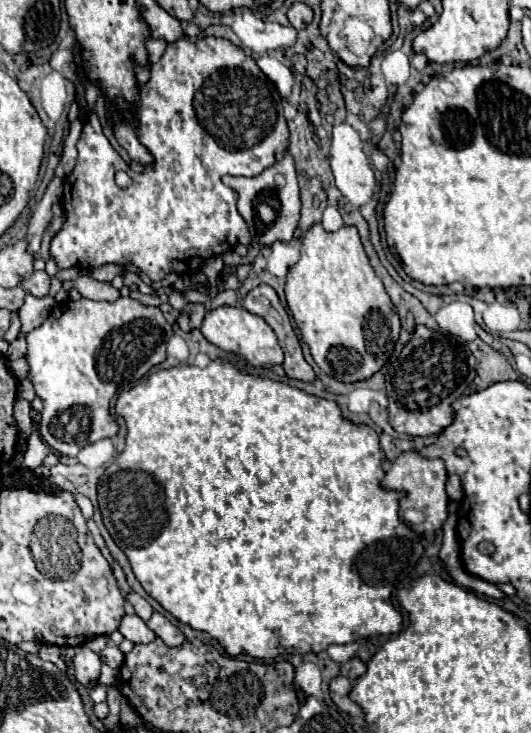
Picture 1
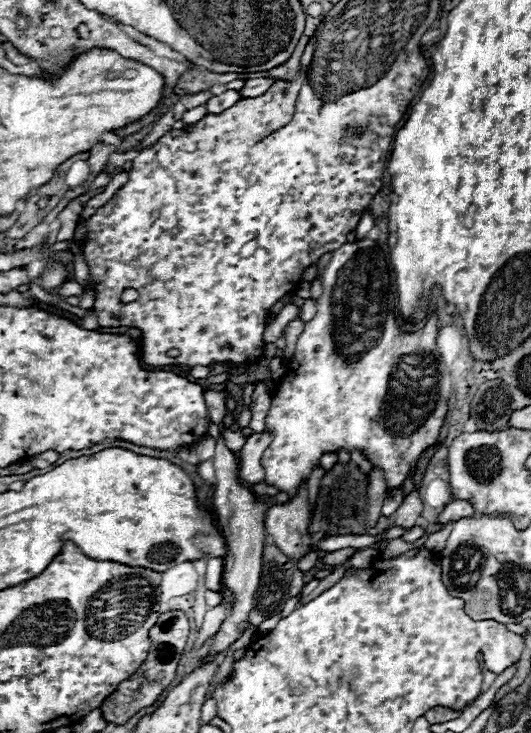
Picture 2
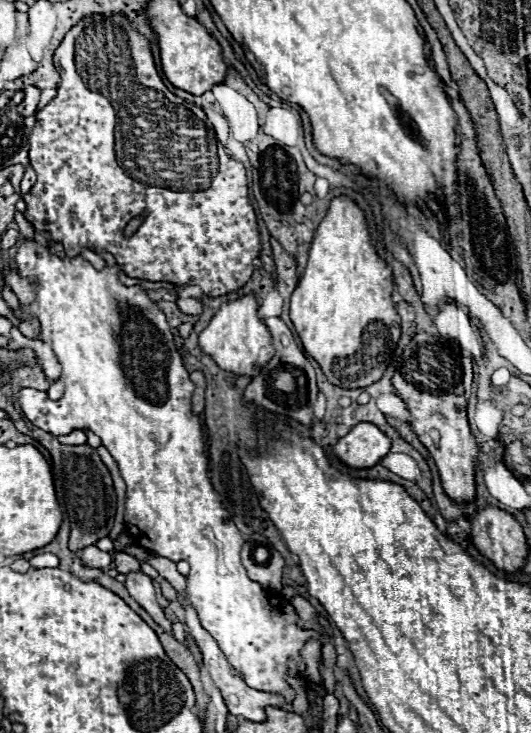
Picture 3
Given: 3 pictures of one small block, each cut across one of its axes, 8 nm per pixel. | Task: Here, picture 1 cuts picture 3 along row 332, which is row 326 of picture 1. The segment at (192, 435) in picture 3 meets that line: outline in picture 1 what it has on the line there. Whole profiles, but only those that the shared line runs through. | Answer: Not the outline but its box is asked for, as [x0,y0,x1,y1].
[26,296,174,456]

